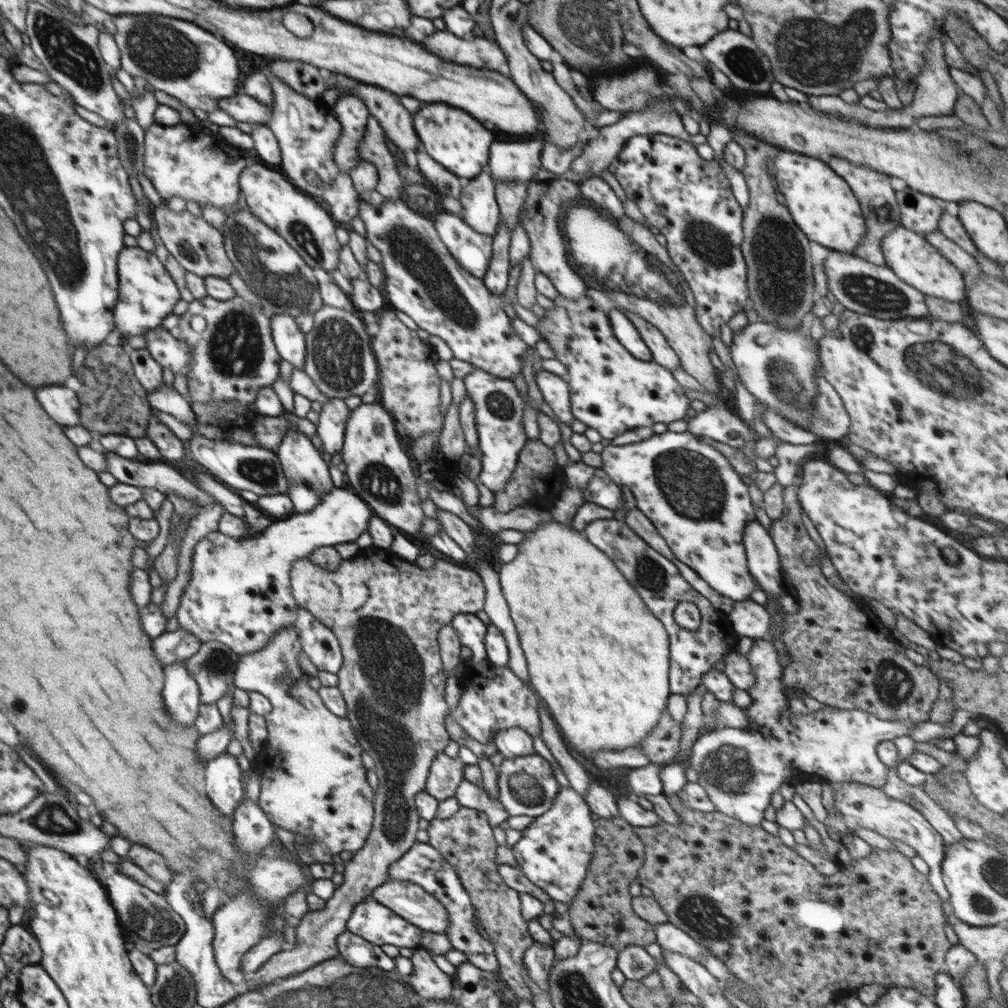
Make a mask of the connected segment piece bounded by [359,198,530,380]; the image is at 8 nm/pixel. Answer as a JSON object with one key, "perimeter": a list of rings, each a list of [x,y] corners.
{"perimeter":[[[386,198],[386,202],[378,207],[370,204],[360,204],[360,218],[364,221],[367,234],[367,242],[375,246],[382,255],[380,262],[386,276],[386,294],[390,304],[396,310],[402,310],[416,322],[419,328],[429,334],[440,336],[452,350],[454,358],[469,362],[476,369],[480,369],[498,378],[514,380],[522,375],[524,368],[524,356],[529,346],[520,339],[512,329],[510,318],[506,315],[506,304],[516,303],[516,287],[522,271],[522,262],[509,269],[508,288],[501,294],[494,294],[482,282],[482,279],[474,278],[463,270],[458,261],[450,254],[447,246],[440,240],[435,229],[432,215],[424,216],[421,211],[412,210],[402,198]]]}

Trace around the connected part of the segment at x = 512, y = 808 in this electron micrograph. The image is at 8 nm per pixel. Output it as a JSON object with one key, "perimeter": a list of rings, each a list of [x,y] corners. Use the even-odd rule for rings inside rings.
{"perimeter":[[[537,753],[517,758],[505,758],[499,767],[499,799],[509,816],[532,816],[544,814],[553,805],[560,786],[554,780],[551,765]]]}

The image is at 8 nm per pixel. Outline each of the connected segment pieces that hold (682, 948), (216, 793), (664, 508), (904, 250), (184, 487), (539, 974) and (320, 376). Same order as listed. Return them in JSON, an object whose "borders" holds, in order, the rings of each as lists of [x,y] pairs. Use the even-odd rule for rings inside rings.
{"borders":[[[[666,921],[655,924],[656,942],[664,951],[677,952],[689,956],[692,960],[700,961],[700,954],[711,954],[705,946],[698,944],[686,932]]],[[[228,752],[206,762],[206,790],[220,814],[232,814],[244,796],[242,770],[238,759]]],[[[689,430],[666,431],[648,439],[626,445],[608,445],[600,454],[604,470],[617,485],[626,485],[635,496],[641,510],[667,542],[675,558],[687,564],[708,584],[726,598],[742,601],[758,588],[748,570],[746,549],[743,543],[745,526],[756,519],[753,503],[741,474],[730,464],[726,455],[702,442]]],[[[897,226],[894,232],[890,232],[882,240],[882,252],[887,268],[892,268],[892,272],[900,280],[918,288],[920,292],[924,292],[928,296],[938,296],[938,298],[944,298],[950,302],[960,302],[960,300],[966,299],[964,298],[966,277],[962,276],[960,270],[950,264],[950,261],[942,253],[934,250],[934,246],[930,246],[927,240],[924,240],[922,236],[916,236],[912,230],[908,230],[905,226]]],[[[104,450],[106,455],[106,460],[108,463],[108,472],[118,479],[118,482],[131,484],[137,486],[138,488],[154,488],[162,492],[162,494],[167,494],[168,492],[173,492],[174,494],[179,494],[182,498],[187,501],[193,500],[195,504],[199,507],[208,506],[209,504],[214,504],[217,500],[210,496],[208,493],[203,491],[196,483],[189,479],[185,479],[184,476],[176,471],[172,465],[160,460],[150,460],[145,463],[142,461],[128,460],[122,458],[117,454],[112,452],[107,452]]],[[[535,940],[523,956],[529,977],[544,991],[550,993],[549,974],[555,962],[553,945],[546,946]]],[[[323,304],[313,315],[312,330],[305,334],[306,362],[303,371],[310,376],[322,394],[330,398],[345,399],[366,394],[379,380],[379,366],[371,347],[372,331],[366,328],[359,314],[335,306]]]]}

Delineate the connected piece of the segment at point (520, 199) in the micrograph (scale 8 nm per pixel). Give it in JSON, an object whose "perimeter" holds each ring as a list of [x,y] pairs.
{"perimeter":[[[530,181],[495,184],[495,196],[500,216],[507,222],[510,232],[515,228],[520,209],[524,205],[527,186],[530,186]]]}

